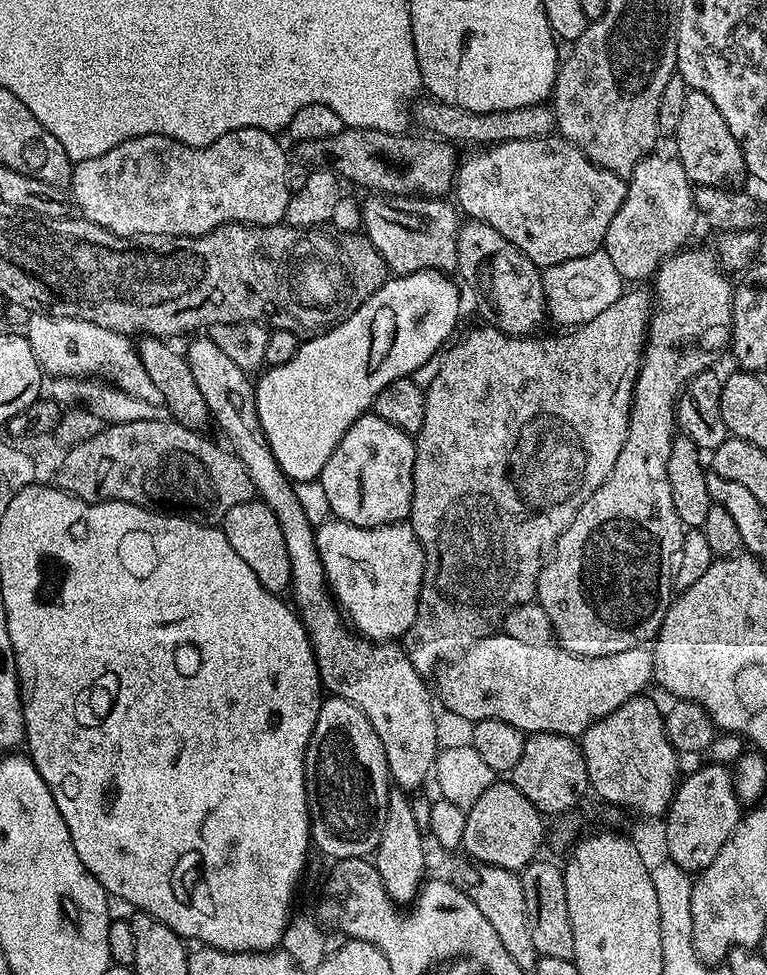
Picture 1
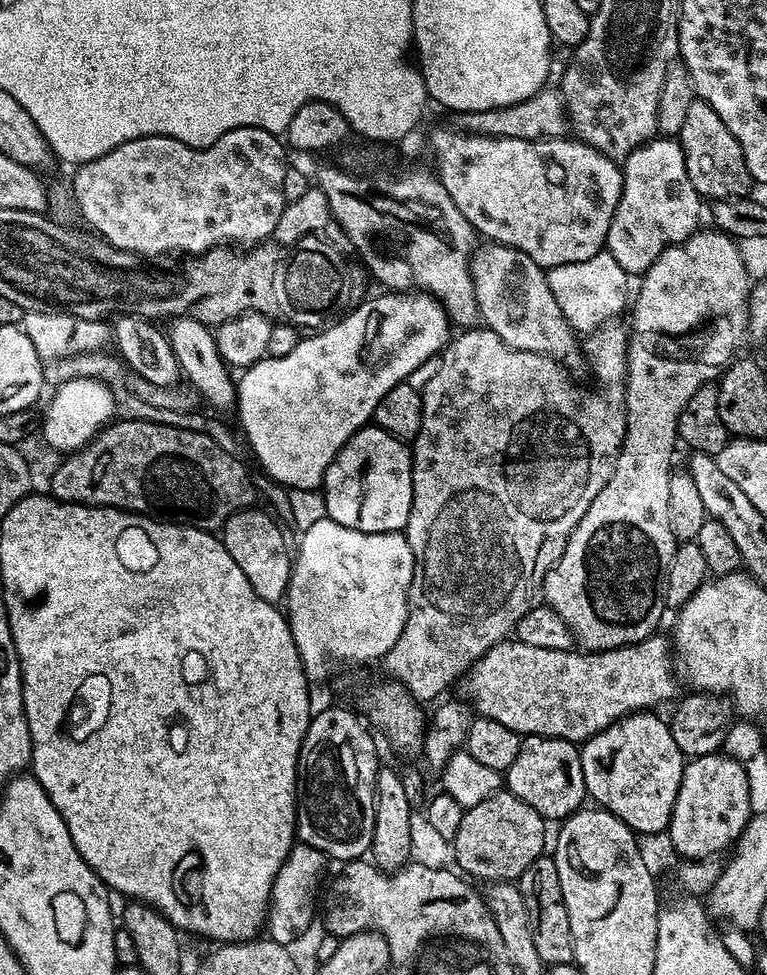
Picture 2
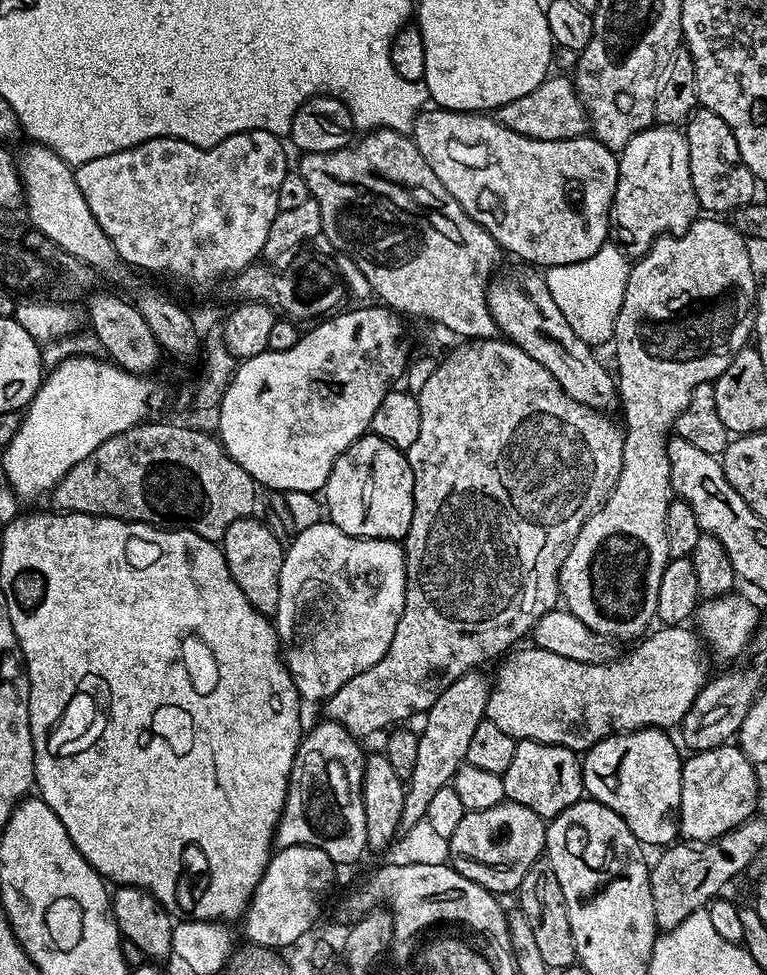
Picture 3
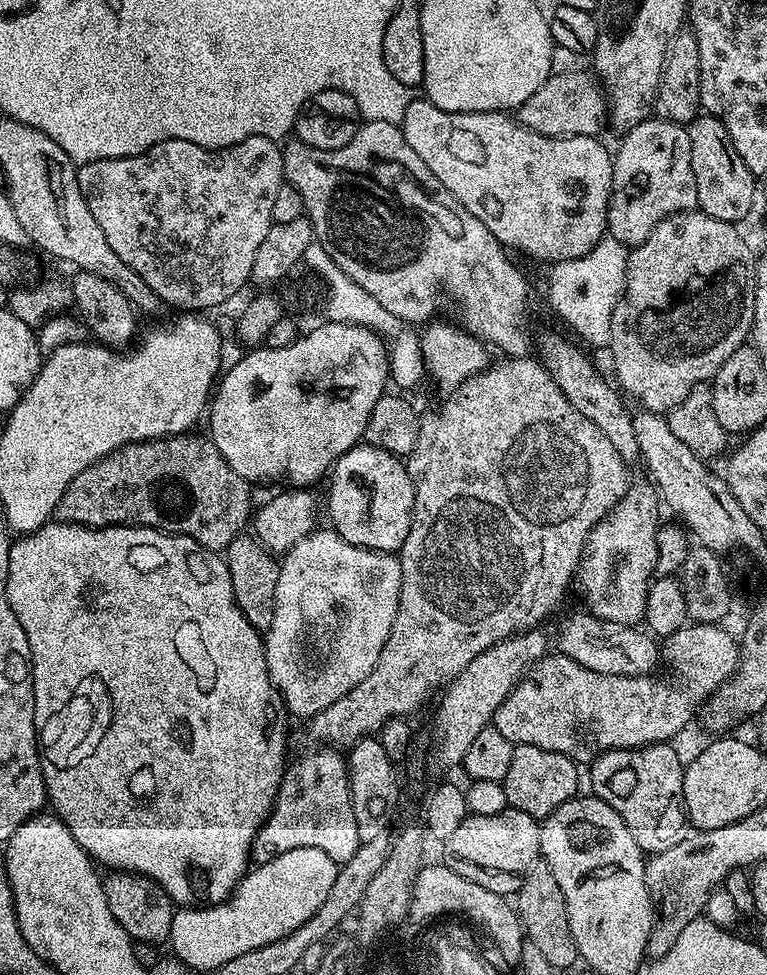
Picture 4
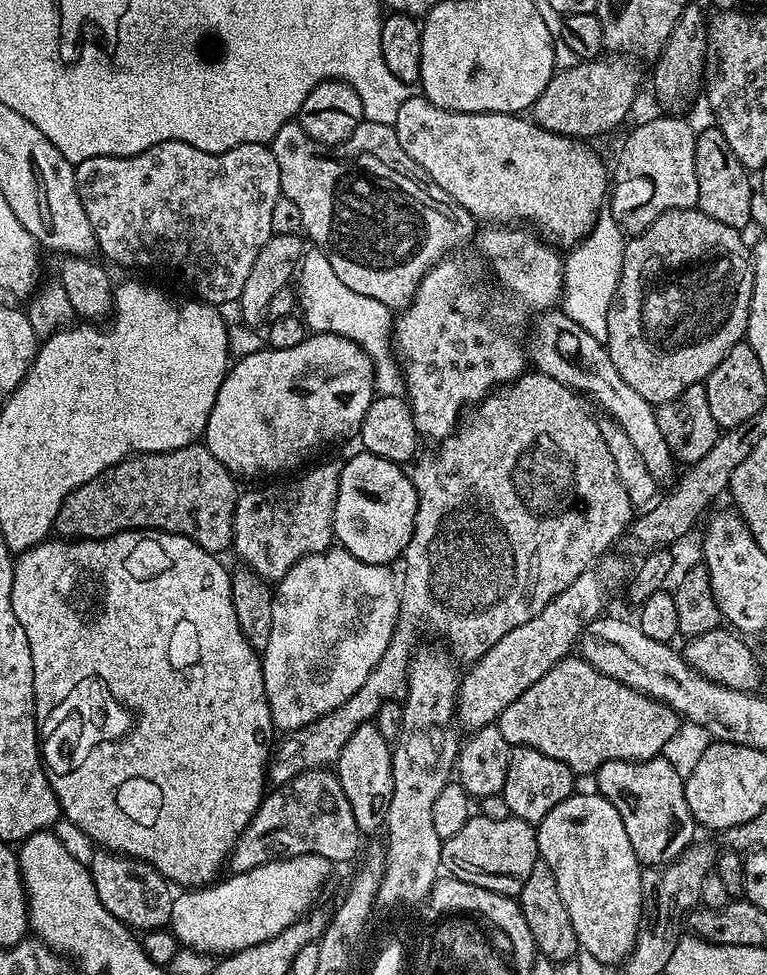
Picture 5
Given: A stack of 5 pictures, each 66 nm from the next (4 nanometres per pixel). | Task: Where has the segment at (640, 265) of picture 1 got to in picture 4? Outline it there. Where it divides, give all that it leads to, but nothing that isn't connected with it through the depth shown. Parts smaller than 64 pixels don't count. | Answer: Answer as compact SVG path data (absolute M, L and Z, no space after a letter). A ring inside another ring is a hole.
M649 118L623 133L621 140L624 141L621 142L620 149L615 149L612 157L612 193L608 203L607 235L629 249L634 249L646 242L646 238L650 238L650 230L654 230L654 226L658 226L658 222L662 222L667 216L696 208L696 183L694 170L690 166L690 138L685 125Z

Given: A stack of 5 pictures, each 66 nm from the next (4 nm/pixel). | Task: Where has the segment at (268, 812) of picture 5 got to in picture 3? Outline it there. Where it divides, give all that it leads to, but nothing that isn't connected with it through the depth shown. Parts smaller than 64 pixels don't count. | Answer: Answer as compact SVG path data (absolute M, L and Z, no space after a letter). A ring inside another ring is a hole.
M324 718L321 719L321 724L316 724L312 729L303 733L300 745L296 751L296 757L294 758L294 766L290 770L290 778L288 779L288 793L286 794L286 802L284 803L284 809L280 815L280 821L276 827L276 838L274 841L277 849L286 848L290 846L298 846L299 844L305 844L306 846L314 846L319 850L324 850L326 854L330 856L336 866L342 866L342 864L348 864L351 860L359 858L363 852L366 852L368 848L368 839L366 838L366 810L364 809L364 803L362 802L362 778L364 777L364 761L366 759L366 752L360 749L361 741L357 737L351 736L342 725L336 724L333 720Z

